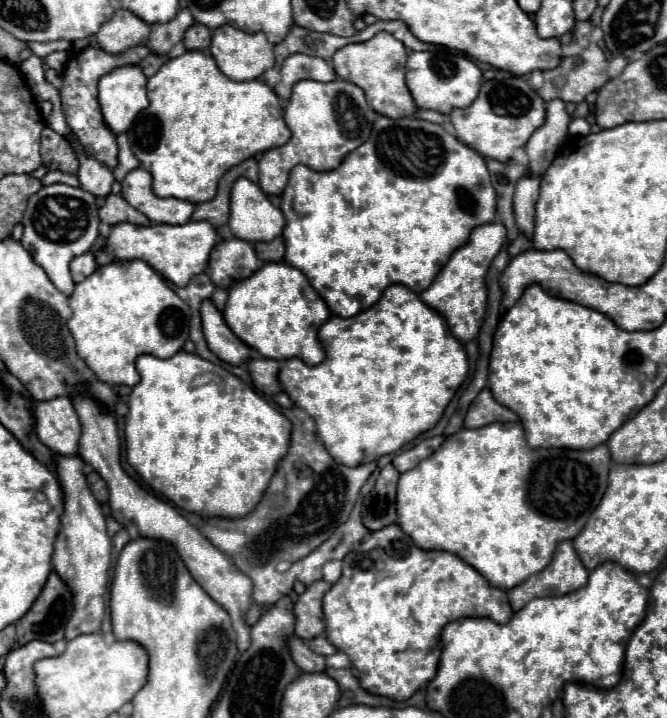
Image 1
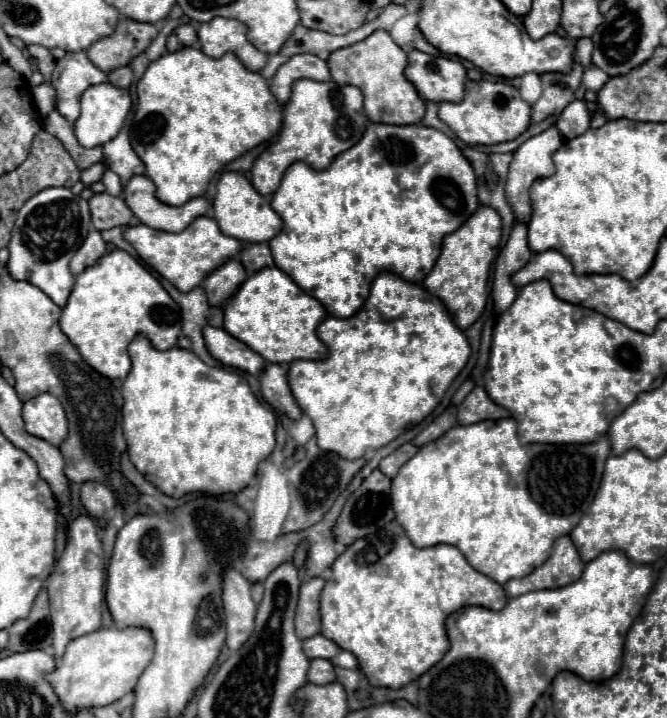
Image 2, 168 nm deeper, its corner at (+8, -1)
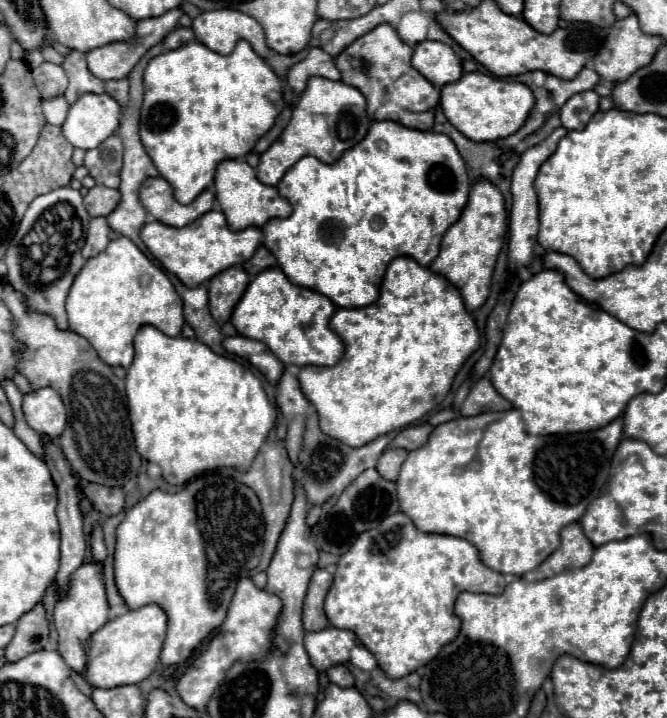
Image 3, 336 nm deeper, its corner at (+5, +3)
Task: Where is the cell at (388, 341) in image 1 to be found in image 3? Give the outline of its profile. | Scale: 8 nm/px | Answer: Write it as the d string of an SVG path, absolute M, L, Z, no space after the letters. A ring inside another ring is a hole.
M396 257L390 265L388 265L388 271L384 275L384 281L380 285L380 297L377 303L372 303L368 307L358 307L358 309L338 309L336 315L332 317L330 321L330 327L340 335L340 339L344 341L346 345L346 353L344 357L334 365L334 367L302 367L300 369L300 375L298 375L298 381L300 381L300 387L302 387L302 393L314 403L316 411L318 411L318 417L320 417L320 429L326 433L326 435L332 435L334 439L340 439L342 443L348 443L350 447L362 447L366 443L370 443L372 439L380 437L380 435L386 435L394 429L400 429L400 427L406 427L414 421L420 421L428 411L432 411L434 407L438 407L446 393L450 391L450 385L452 385L452 379L454 375L460 371L460 367L464 365L464 361L478 349L478 343L480 343L480 335L478 335L478 327L476 327L476 321L472 319L472 315L468 313L468 309L464 307L464 301L462 301L462 295L460 291L442 275L436 275L434 271L430 271L430 267L422 267L418 265L412 257Z

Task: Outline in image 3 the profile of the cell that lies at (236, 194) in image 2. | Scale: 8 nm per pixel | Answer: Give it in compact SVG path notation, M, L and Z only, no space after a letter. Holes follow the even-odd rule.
M228 159L222 161L216 169L216 179L214 179L214 187L216 187L216 201L220 211L226 215L228 225L234 231L246 229L246 227L262 227L268 219L272 217L284 217L292 213L292 205L280 197L278 189L272 185L264 185L258 181L256 171L244 161L244 159Z

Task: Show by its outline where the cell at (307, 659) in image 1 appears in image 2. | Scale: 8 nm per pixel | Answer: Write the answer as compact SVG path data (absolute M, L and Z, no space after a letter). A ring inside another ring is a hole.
M311 659L309 661L309 671L307 671L307 681L315 685L325 685L335 681L333 665L327 659Z

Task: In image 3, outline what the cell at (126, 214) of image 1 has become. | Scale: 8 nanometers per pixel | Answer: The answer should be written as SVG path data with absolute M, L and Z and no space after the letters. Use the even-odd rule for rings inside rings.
M94 185L84 197L84 205L90 217L100 217L100 215L106 217L116 207L118 201L120 201L120 191L108 189L104 185Z

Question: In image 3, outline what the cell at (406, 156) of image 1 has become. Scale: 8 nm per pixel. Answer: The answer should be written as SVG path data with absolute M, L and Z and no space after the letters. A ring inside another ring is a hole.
M374 121L370 125L368 135L352 149L344 151L344 155L332 163L326 165L316 157L302 157L298 163L294 163L284 177L278 183L278 191L282 197L286 197L292 205L292 213L286 219L270 219L264 227L264 245L268 251L272 251L272 255L278 259L280 269L284 271L284 275L288 275L288 279L300 287L308 287L312 291L320 291L322 295L326 295L328 299L332 299L332 303L336 303L338 307L366 307L370 303L374 303L380 297L380 285L386 273L388 263L394 257L400 255L408 255L414 257L422 267L428 267L432 263L432 259L436 259L438 249L440 249L440 239L444 237L444 233L448 231L448 227L452 223L456 223L456 219L460 217L460 211L466 205L468 199L468 191L470 191L470 179L466 175L466 167L464 161L460 157L460 153L456 151L456 145L452 143L452 139L448 139L448 135L444 133L434 133L434 131L418 131L418 129L408 129L400 123L394 121Z

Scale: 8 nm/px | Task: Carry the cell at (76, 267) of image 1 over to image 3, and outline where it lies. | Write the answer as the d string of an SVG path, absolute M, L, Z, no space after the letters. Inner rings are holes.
M94 217L94 219L90 219L86 243L84 243L84 249L82 249L84 259L90 259L92 255L98 255L100 251L104 251L104 247L110 241L108 233L110 233L110 227L106 223L106 217Z

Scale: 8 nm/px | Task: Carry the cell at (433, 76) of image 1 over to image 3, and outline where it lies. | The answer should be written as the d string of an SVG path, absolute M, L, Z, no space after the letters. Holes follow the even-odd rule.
M426 39L418 43L414 47L412 65L436 87L452 83L452 79L460 79L460 75L464 73L458 55L442 41Z

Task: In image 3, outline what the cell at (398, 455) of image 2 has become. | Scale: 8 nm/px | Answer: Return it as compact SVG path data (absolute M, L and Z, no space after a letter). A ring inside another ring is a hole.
M404 449L386 451L386 453L378 459L376 471L378 471L384 479L388 479L388 481L396 481L398 471L400 471L400 467L402 467L402 463L404 463L404 459L406 459L406 455L408 455L408 451L404 451Z

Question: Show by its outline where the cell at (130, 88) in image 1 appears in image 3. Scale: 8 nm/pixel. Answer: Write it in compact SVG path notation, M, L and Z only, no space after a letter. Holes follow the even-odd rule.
M106 93L82 95L70 105L62 133L74 147L94 149L118 129L120 111L120 105Z

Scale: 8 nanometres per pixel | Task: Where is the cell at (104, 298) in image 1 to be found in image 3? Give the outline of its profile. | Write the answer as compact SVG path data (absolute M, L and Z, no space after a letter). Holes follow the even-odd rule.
M128 237L112 239L100 255L84 263L66 299L66 313L70 331L88 339L110 367L128 367L132 363L133 339L140 325L154 325L172 337L180 335L184 325L182 299L174 285Z

